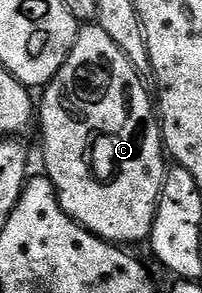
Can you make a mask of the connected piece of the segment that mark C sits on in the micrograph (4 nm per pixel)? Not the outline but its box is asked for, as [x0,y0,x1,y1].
[39,22,167,246]

